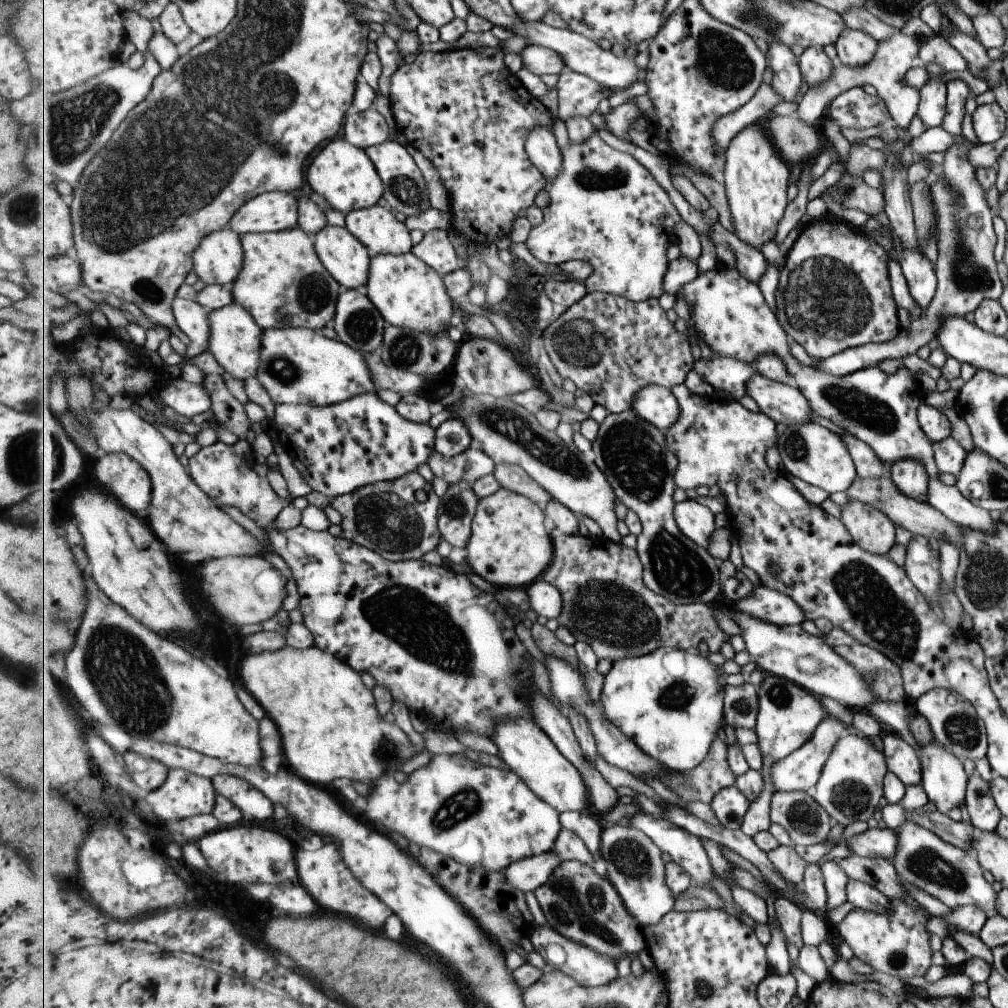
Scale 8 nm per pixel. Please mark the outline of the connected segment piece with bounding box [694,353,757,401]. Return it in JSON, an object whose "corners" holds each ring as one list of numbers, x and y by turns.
{"corners":[[714,353,709,360,696,360,694,370,713,389,728,392,737,401,748,395,747,382,757,373,752,364]]}

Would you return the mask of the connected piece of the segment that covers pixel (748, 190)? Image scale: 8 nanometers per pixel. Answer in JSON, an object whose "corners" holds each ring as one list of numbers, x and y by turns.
{"corners":[[761,123,747,126,733,138,726,152,727,168,722,177,722,181,726,183,735,223,733,231,745,244,759,251,775,238,779,222,785,216,788,203,787,188,791,178,790,165,773,146,773,142,765,136]]}

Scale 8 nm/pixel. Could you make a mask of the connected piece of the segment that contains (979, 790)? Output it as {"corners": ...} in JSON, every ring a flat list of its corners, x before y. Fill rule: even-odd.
{"corners":[[976,771,966,782,964,806,972,826,981,832,995,830,997,823,1001,820,1002,814,991,798,987,782]]}

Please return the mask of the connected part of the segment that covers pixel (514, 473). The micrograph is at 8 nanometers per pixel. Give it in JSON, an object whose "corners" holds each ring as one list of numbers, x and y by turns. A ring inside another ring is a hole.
{"corners":[[499,464,495,467,494,475,503,488,528,496,544,510,553,500,553,496,530,474,527,474,522,466]]}

